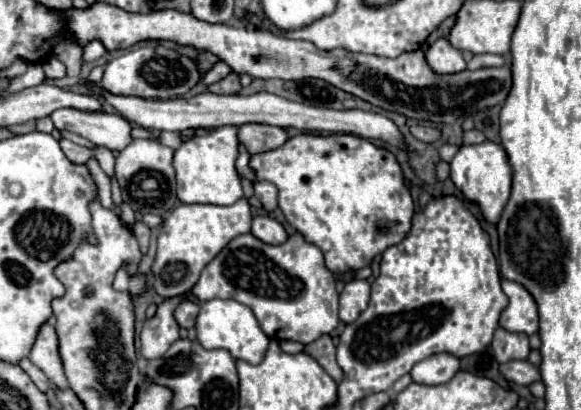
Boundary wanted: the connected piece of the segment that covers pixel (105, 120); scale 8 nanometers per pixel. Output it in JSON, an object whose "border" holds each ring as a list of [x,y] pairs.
{"border":[[[57,109],[49,115],[57,129],[77,133],[95,145],[111,151],[121,151],[131,143],[131,123],[121,115],[109,113],[87,113],[77,109]]]}

